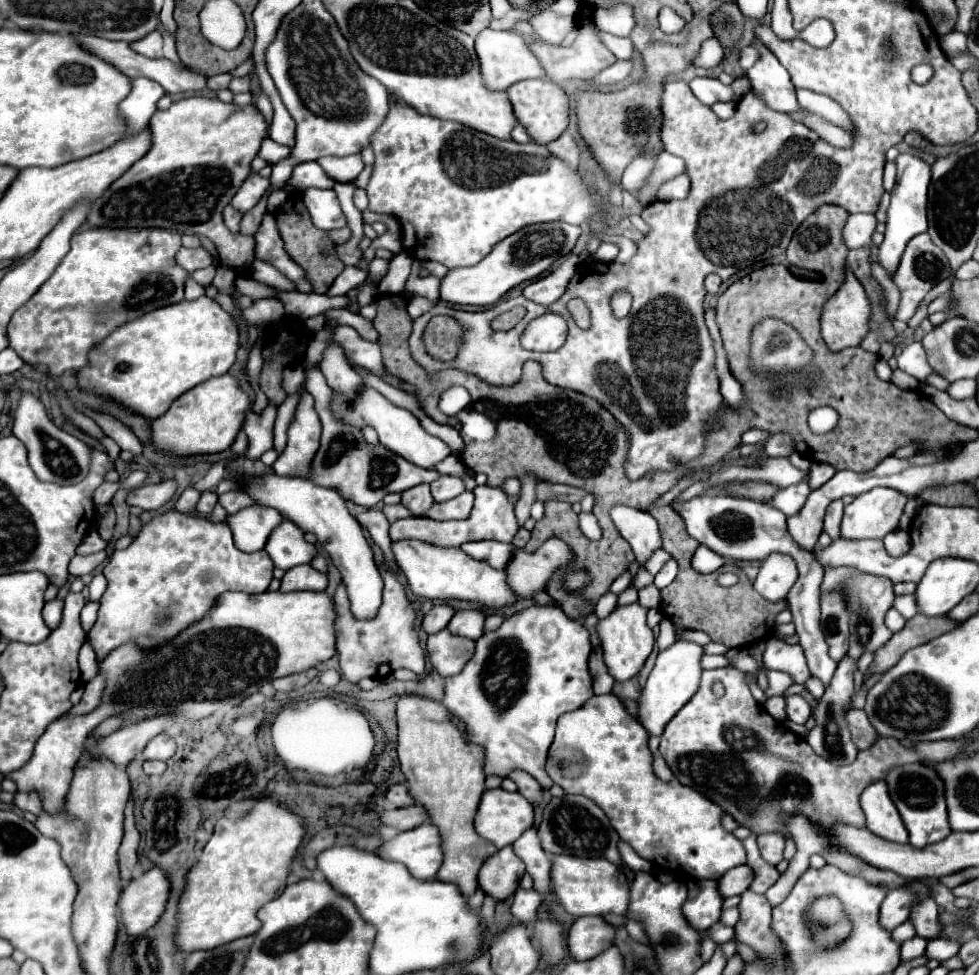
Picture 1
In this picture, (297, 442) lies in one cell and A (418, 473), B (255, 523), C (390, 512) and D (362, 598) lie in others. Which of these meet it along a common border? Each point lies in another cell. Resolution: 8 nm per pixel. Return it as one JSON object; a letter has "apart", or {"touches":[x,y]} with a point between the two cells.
{"A":{"touches":[321,429]},"B":"apart","C":"apart","D":{"touches":[288,475]}}

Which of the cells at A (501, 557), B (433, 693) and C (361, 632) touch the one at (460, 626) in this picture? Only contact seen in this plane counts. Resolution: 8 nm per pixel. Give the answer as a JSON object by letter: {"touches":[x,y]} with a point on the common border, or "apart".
{"A":"apart","B":"apart","C":"apart"}

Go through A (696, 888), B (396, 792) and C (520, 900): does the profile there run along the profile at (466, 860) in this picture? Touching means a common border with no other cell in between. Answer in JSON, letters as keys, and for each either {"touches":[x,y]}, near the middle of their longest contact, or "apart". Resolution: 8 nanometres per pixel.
{"A":"apart","B":{"touches":[409,793]},"C":"apart"}

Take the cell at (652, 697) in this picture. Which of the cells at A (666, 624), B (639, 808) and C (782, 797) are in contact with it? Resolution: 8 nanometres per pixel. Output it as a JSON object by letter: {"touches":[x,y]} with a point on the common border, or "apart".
{"A":{"touches":[669,646]},"B":{"touches":[643,727]},"C":{"touches":[684,705]}}

